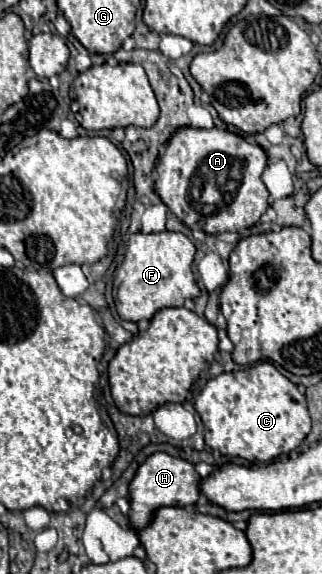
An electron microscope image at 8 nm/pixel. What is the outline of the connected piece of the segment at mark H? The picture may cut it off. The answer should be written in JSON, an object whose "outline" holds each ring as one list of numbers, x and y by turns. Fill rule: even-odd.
{"outline":[[154,453,150,455,136,471,134,479,130,481,130,511,128,521,132,529,144,529,152,523,156,509,160,507,188,507,194,505,200,497,200,475,194,471,194,465,182,461,178,457,170,457,168,453]]}

